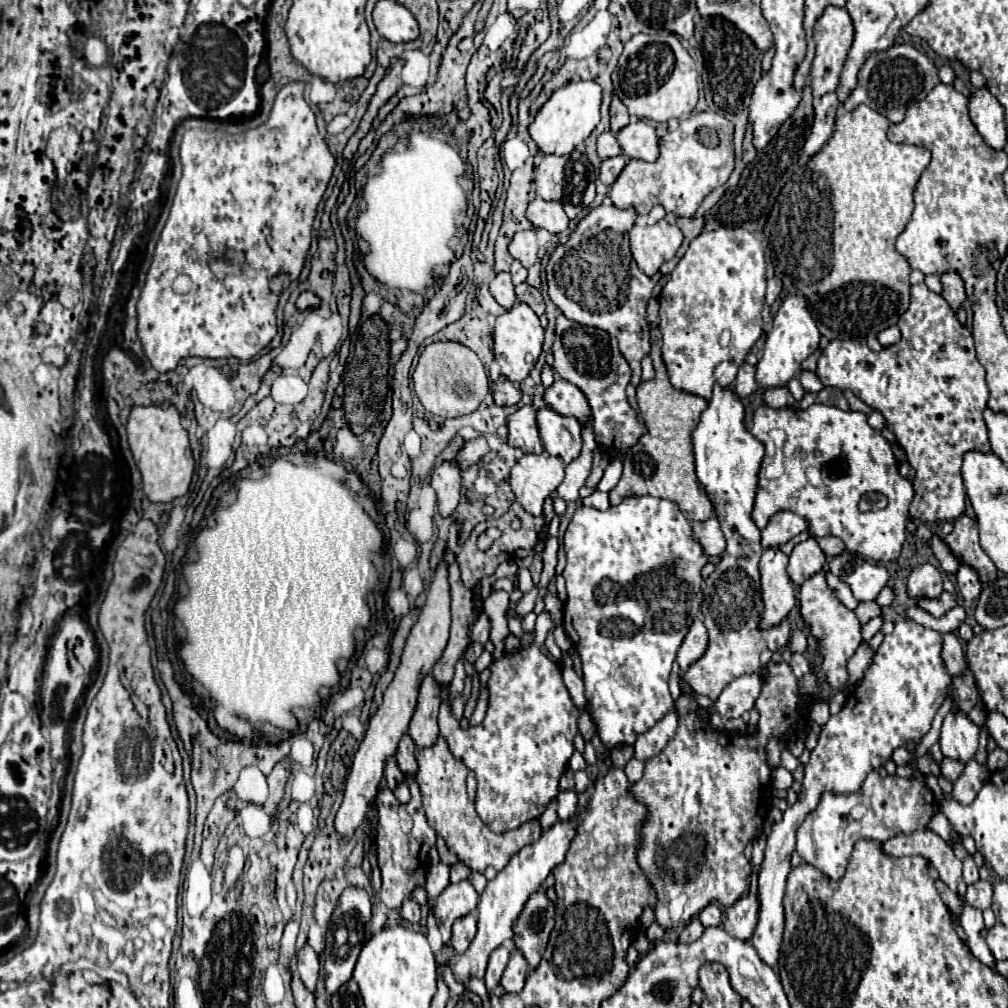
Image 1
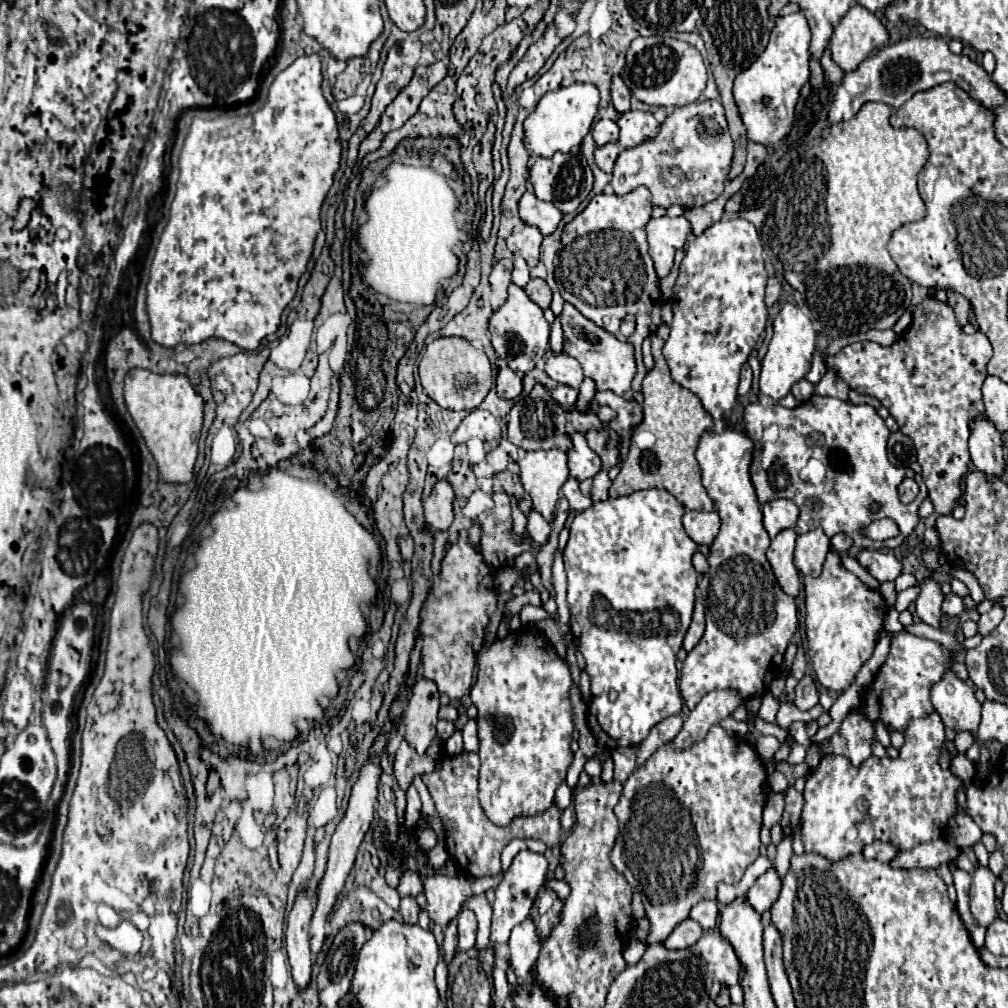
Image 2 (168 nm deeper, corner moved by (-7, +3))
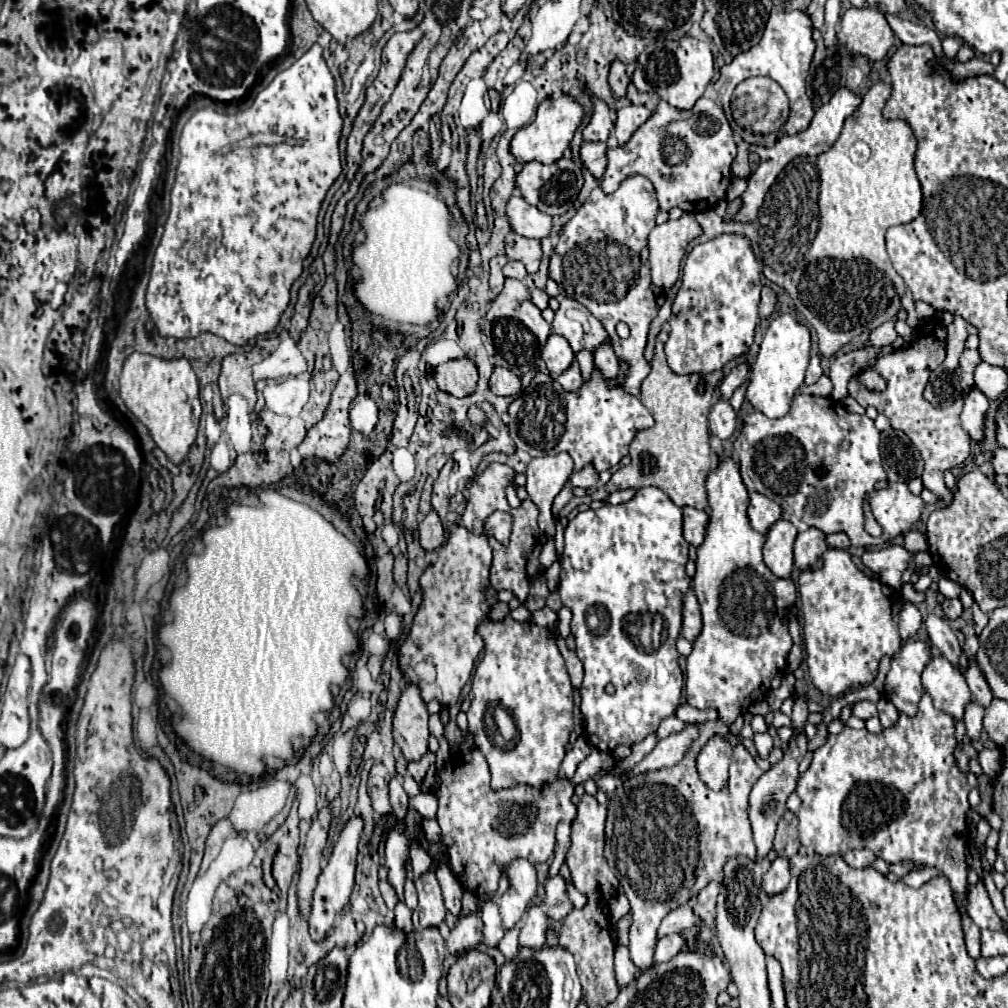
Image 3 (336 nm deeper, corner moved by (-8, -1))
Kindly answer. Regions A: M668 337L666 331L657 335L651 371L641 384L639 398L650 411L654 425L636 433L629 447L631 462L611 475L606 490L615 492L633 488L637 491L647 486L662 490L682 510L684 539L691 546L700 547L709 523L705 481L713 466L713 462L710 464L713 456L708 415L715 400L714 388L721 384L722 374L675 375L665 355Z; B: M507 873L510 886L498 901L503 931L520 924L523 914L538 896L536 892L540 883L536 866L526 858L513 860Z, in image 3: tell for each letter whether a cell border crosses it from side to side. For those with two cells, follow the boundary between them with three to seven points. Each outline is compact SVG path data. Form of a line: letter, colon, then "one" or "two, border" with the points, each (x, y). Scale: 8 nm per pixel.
A: two, border (680, 508), (690, 505), (707, 512)
B: one

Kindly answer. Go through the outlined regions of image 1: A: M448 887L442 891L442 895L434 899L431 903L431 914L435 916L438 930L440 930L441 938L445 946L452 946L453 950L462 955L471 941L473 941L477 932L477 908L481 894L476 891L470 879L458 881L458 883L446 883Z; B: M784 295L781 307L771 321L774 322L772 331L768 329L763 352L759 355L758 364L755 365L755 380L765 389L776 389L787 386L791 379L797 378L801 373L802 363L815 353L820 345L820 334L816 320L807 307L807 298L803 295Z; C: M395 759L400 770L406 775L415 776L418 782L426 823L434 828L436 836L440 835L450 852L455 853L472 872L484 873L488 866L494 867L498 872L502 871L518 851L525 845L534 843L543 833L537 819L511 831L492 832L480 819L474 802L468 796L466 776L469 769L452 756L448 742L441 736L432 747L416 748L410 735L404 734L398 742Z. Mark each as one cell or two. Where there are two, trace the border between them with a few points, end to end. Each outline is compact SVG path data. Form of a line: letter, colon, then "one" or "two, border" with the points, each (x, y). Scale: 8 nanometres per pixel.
A: two, border (475, 913), (473, 911), (462, 915), (451, 926), (451, 945)
B: one
C: two, border (417, 748), (414, 751), (417, 764), (415, 775)

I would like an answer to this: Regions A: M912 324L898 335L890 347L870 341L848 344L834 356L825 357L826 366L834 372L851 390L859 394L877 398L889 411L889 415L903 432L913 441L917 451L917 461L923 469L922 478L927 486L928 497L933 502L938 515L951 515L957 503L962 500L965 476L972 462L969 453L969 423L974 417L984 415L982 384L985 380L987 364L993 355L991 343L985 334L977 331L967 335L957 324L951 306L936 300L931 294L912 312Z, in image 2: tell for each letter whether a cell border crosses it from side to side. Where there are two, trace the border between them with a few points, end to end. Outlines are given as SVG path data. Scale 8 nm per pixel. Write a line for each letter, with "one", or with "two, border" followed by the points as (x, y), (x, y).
A: one

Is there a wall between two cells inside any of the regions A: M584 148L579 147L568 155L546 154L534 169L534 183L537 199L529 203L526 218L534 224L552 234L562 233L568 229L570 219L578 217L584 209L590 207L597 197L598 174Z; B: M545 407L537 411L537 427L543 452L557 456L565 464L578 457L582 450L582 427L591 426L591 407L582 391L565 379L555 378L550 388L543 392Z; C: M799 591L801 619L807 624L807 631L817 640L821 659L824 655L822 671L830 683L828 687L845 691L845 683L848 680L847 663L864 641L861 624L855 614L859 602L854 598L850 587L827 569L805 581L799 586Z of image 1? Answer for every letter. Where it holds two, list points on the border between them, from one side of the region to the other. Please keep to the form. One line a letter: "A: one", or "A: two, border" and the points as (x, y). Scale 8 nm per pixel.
A: two, border (537, 198), (541, 197), (546, 200), (558, 201), (570, 218)
B: two, border (545, 406), (549, 406), (562, 415), (573, 416), (583, 425)
C: two, border (824, 571), (826, 584), (833, 594), (848, 608), (854, 610)

